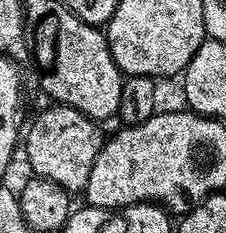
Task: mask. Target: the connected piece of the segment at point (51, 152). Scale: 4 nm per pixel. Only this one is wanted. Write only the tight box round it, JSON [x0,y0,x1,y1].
[22,103,105,191]

